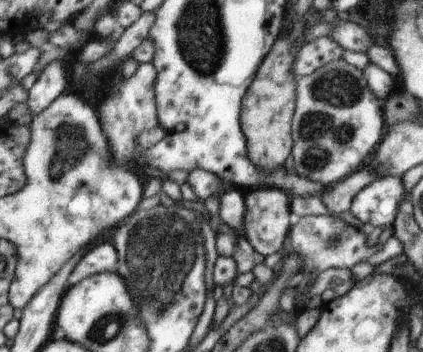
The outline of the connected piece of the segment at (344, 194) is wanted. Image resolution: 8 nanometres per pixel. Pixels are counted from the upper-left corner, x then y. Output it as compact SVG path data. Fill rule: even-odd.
M361 166L357 171L336 183L334 188L329 187L320 197L323 199L326 208L328 208L328 212L339 216L349 210L354 196L358 196L360 190L364 190L364 188L379 178L382 178L382 176L370 172L366 166ZM330 189L332 192L327 194Z

